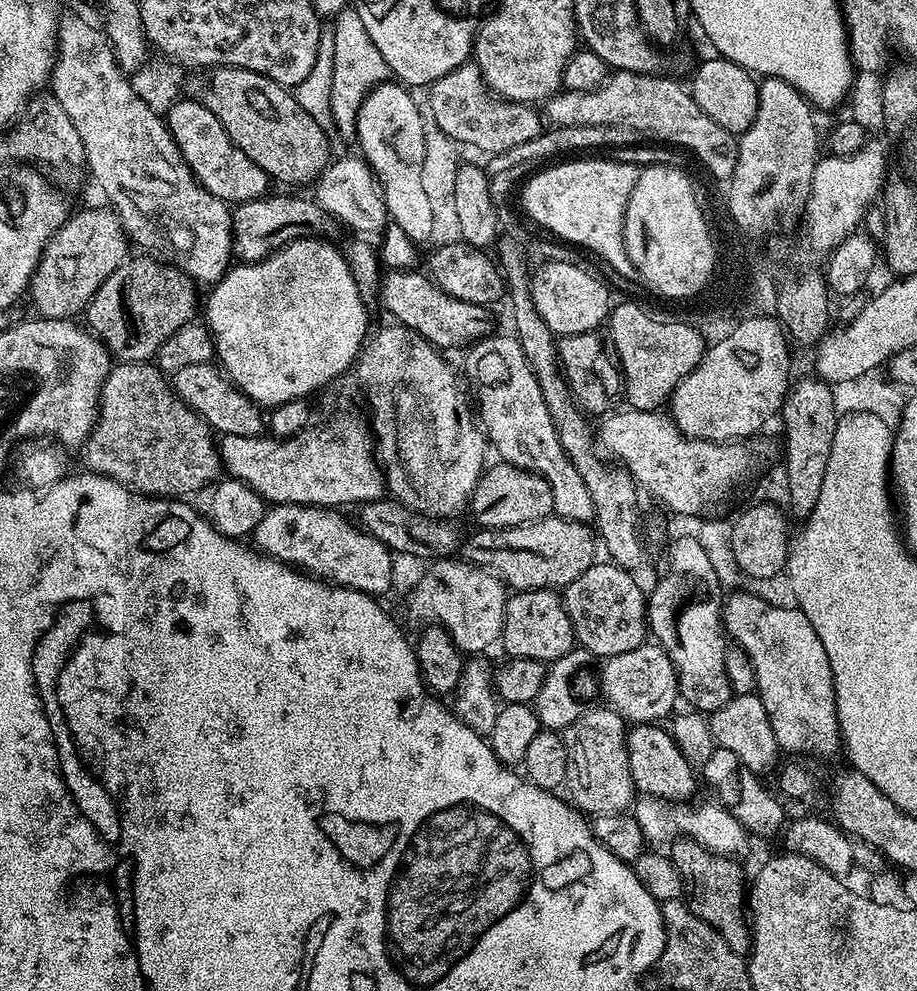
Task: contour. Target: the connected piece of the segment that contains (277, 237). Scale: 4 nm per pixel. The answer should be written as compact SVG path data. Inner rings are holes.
M269 194L256 200L247 200L231 209L234 256L245 264L257 264L292 240L312 238L324 234L330 223L328 213L323 212L311 198L300 196L275 196Z

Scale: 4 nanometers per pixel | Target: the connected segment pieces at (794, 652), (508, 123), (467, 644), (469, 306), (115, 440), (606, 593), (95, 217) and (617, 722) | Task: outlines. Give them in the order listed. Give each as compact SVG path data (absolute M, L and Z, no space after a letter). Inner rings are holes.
M751 590L733 591L728 604L723 605L724 630L732 636L739 647L746 650L750 662L756 671L756 692L762 706L766 706L766 714L770 718L770 726L774 730L777 749L781 753L797 752L800 756L832 756L841 751L842 737L840 723L836 717L836 695L830 670L830 658L826 658L826 650L814 634L814 626L810 626L810 618L802 614L800 608L782 609L765 604L764 600Z
M469 62L450 70L430 85L426 96L426 108L432 111L432 120L441 137L448 137L457 145L469 144L483 154L495 154L538 138L542 130L540 116L532 104L520 104L493 94L484 83L482 70L475 62ZM520 111L520 120L514 113Z
M436 558L416 584L408 600L408 612L416 620L435 622L450 634L464 654L484 654L504 631L506 585L487 568L470 564L463 558Z
M392 270L381 279L379 303L384 303L385 310L396 319L393 321L397 325L408 328L441 350L460 347L463 349L475 341L483 340L493 331L492 316L488 313L491 311L485 305L462 302L462 298L446 294L423 271L418 271Z
M120 362L111 368L108 372L106 382L100 387L100 415L96 418L96 425L93 426L87 442L82 445L82 453L83 452L84 460L88 463L85 464L87 471L98 472L101 476L109 476L111 480L116 480L122 486L126 486L129 492L141 492L143 496L184 498L187 497L187 492L196 492L199 488L206 487L205 489L207 489L209 486L215 485L222 472L218 440L214 435L212 428L194 409L190 406L186 406L180 401L175 392L172 391L169 377L152 362L141 362L138 364Z
M594 562L582 574L578 574L578 578L574 578L574 582L570 582L562 590L562 599L566 606L566 614L572 623L572 633L576 635L576 644L581 648L585 648L588 652L593 652L598 658L607 658L610 656L625 654L626 651L635 650L638 646L642 646L646 642L646 637L649 635L648 630L648 601L646 599L645 589L640 589L640 584L635 580L633 573L627 568L620 568L617 564L611 562Z
M111 207L73 211L44 247L32 275L30 297L33 306L40 311L37 313L49 320L67 320L75 317L75 312L83 313L98 286L102 286L102 282L106 282L106 278L110 278L118 266L126 263L128 246L130 240Z
M593 706L569 728L563 729L566 746L567 795L581 813L601 816L628 812L638 793L628 761L626 720L609 706ZM572 795L572 796L571 796Z

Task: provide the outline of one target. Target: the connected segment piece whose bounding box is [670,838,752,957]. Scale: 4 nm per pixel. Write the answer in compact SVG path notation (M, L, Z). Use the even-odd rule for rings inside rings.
M687 838L671 841L670 855L674 866L678 866L678 874L682 874L684 903L694 910L694 914L698 914L698 918L702 918L702 922L714 926L714 930L726 938L726 946L730 946L730 950L747 957L752 950L752 929L746 907L746 876L744 880L744 872L739 864L741 861L720 856Z

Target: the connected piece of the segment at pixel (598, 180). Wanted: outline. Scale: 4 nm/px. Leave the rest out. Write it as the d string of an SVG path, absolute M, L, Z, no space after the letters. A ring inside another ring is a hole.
M568 158L541 167L544 169L537 176L529 175L522 188L524 212L564 244L587 250L604 264L608 263L620 276L635 277L636 267L630 262L630 254L626 254L624 245L624 219L641 169L615 158L580 159L584 158Z

